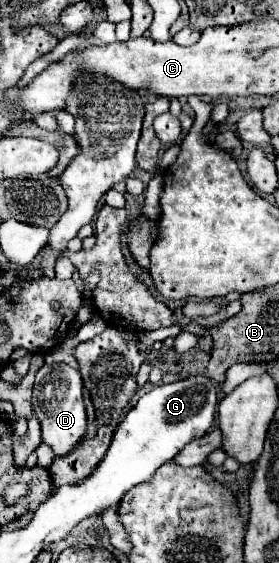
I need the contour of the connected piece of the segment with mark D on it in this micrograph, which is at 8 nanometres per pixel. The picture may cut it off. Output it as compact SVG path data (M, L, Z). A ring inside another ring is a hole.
M66 363L44 365L36 373L32 409L38 413L42 425L42 441L54 449L54 455L70 453L86 433L86 409L82 403L80 371Z

